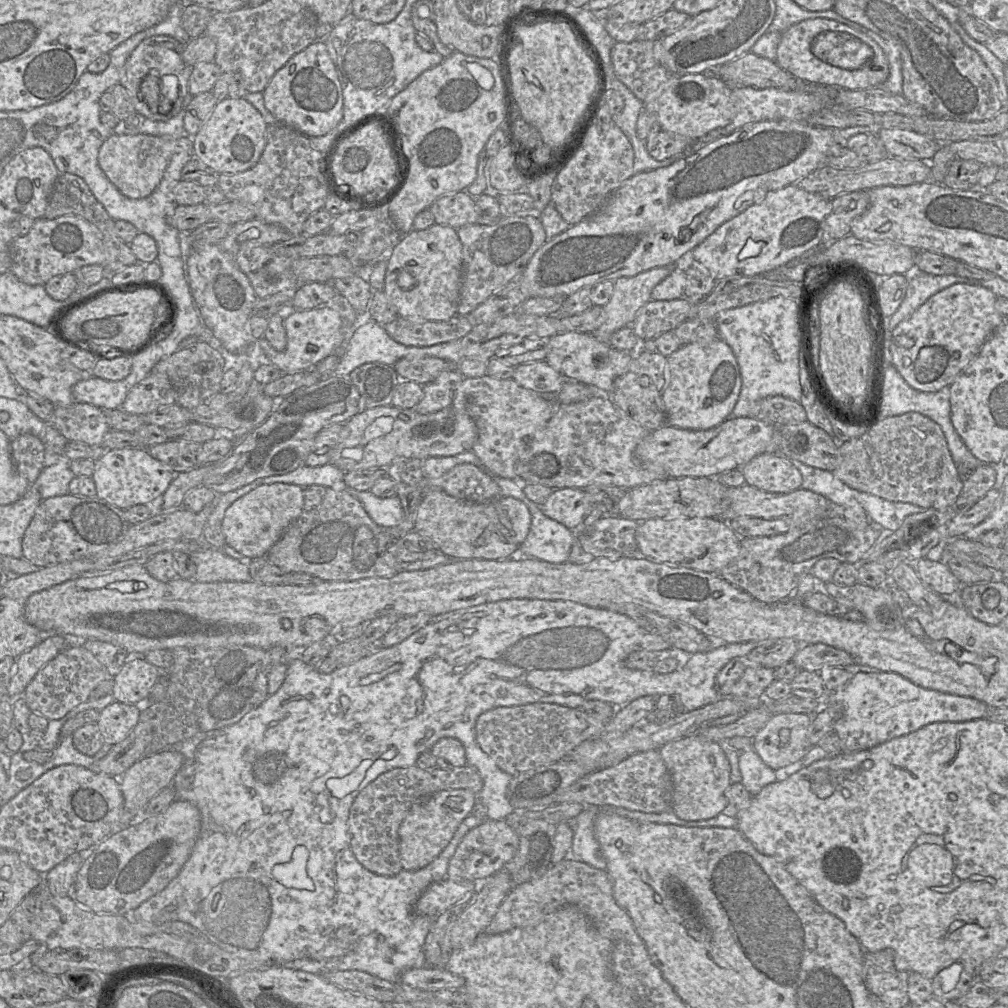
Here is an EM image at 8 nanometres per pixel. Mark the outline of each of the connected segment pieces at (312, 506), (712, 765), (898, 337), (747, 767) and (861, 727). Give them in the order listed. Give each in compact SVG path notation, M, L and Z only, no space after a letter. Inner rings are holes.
M312 485L304 488L304 506L300 516L293 521L283 533L282 537L271 547L266 558L274 565L278 566L286 572L306 573L323 581L354 581L371 577L391 577L402 569L403 563L399 561L392 553L389 552L389 546L395 539L387 533L383 527L376 524L368 515L363 505L355 497L346 491L336 491L330 487L320 485Z
M695 734L671 741L659 750L673 782L672 810L686 821L707 820L722 813L728 806L725 791L731 785L730 764L717 742Z
M957 283L939 291L892 331L889 348L892 364L916 390L936 392L951 385L977 356L986 340L1005 322L995 309L996 299L992 291L978 284Z
M753 748L739 752L739 754L741 783L752 797L757 795L765 786L780 781L780 779L776 779L775 771L761 760Z
M882 671L853 674L842 689L827 692L827 703L839 704L839 718L833 731L841 741L842 755L866 750L932 723L962 723L986 718L988 709L975 698L926 689L899 674Z

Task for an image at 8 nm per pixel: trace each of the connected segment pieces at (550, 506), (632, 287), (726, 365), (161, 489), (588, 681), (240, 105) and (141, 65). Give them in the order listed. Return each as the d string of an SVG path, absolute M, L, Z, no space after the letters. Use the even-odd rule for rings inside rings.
M553 489L547 500L540 505L549 518L561 523L570 530L579 530L584 518L594 505L584 489Z
M667 265L662 267L655 267L643 271L635 276L620 277L614 282L614 292L610 301L603 306L605 312L605 321L592 334L600 341L609 343L611 335L617 330L631 325L638 313L638 311L646 305L651 299L653 288L665 279L675 265Z
M718 337L709 344L685 344L666 358L662 400L667 412L667 425L685 430L708 430L731 415L742 379L736 357L723 339Z
M148 448L106 449L95 461L92 475L97 496L111 505L127 510L138 504L147 504L163 495L176 477L172 468L153 458Z
M507 599L435 616L433 621L401 643L390 647L378 647L370 655L353 663L340 665L330 673L321 673L314 666L303 662L298 656L291 656L288 660L285 680L279 690L275 694L269 695L260 706L246 714L239 722L197 734L180 742L177 746L171 747L179 751L184 757L183 764L172 782L176 799L191 802L198 808L201 828L191 855L179 874L164 890L134 910L135 922L164 927L173 921L181 921L194 927L205 939L224 951L244 960L270 960L273 965L284 965L286 962L304 958L314 959L314 953L325 947L335 937L337 929L348 926L357 931L359 940L343 956L321 961L323 962L323 973L326 971L359 970L383 980L398 982L399 976L405 970L416 967L417 964L425 966L423 946L434 920L415 913L414 907L417 900L432 883L447 878L450 859L455 854L459 843L470 830L481 825L485 820L473 815L467 816L445 849L424 868L415 871L402 869L395 876L382 876L367 870L357 860L351 849L349 814L357 795L381 774L394 768L416 765L421 753L430 751L439 739L452 737L463 744L467 765L476 768L483 779L483 788L477 795L477 801L486 807L487 820L503 820L515 812L507 797L507 790L513 776L501 770L476 741L476 721L482 713L496 707L531 703L554 703L581 709L583 704L590 700L604 701L619 708L643 696L660 696L662 694L678 694L686 711L690 712L717 702L720 696L715 689L715 679L719 671L732 659L745 658L759 644L757 642L715 643L715 646L708 652L695 653L690 657L682 658L677 670L667 674L659 674L654 670L629 669L625 665L627 657L633 651L640 649L639 644L643 634L644 631L632 618L607 608L590 607L569 600Z
M224 98L192 136L192 153L219 174L244 172L259 160L266 145L267 126L259 111L244 98Z
M158 35L144 39L135 47L121 72L121 78L119 81L119 84L128 91L135 108L135 113L154 121L167 121L175 116L180 111L180 108L181 110L186 109L191 97L193 97L188 92L188 81L193 66L188 66L182 59L184 45L185 44L177 41L173 37ZM148 74L154 74L160 78L164 75L174 75L177 77L179 83L178 98L173 103L171 110L165 114L153 113L141 99L140 86Z

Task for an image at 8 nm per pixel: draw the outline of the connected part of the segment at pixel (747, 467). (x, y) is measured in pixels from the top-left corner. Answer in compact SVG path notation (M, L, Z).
M763 453L741 467L745 482L772 493L790 493L801 488L802 475L794 463L778 454Z

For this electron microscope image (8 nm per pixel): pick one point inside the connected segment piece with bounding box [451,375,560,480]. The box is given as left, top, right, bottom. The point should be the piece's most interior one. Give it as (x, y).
(505, 413)

